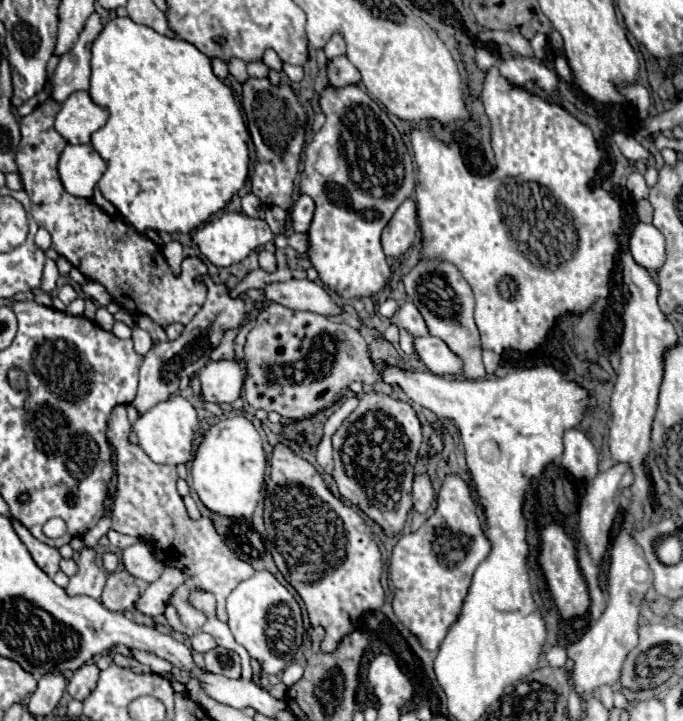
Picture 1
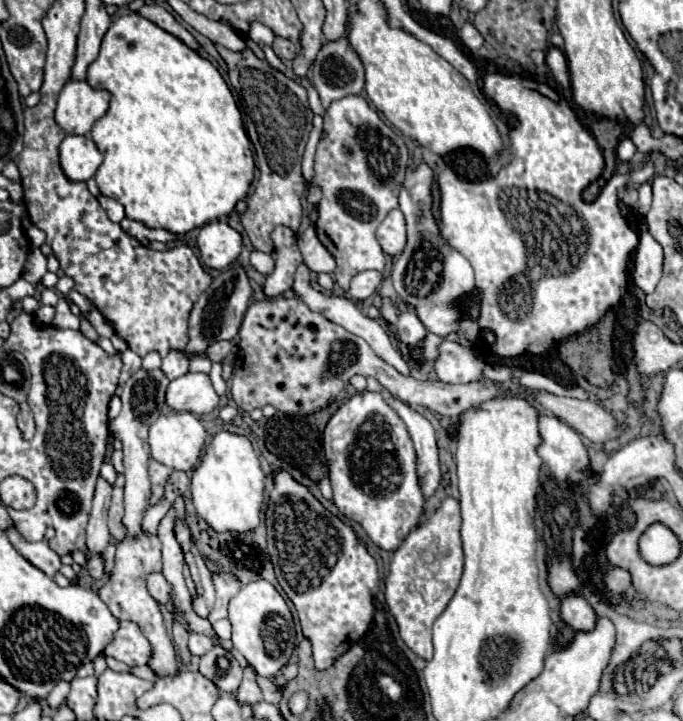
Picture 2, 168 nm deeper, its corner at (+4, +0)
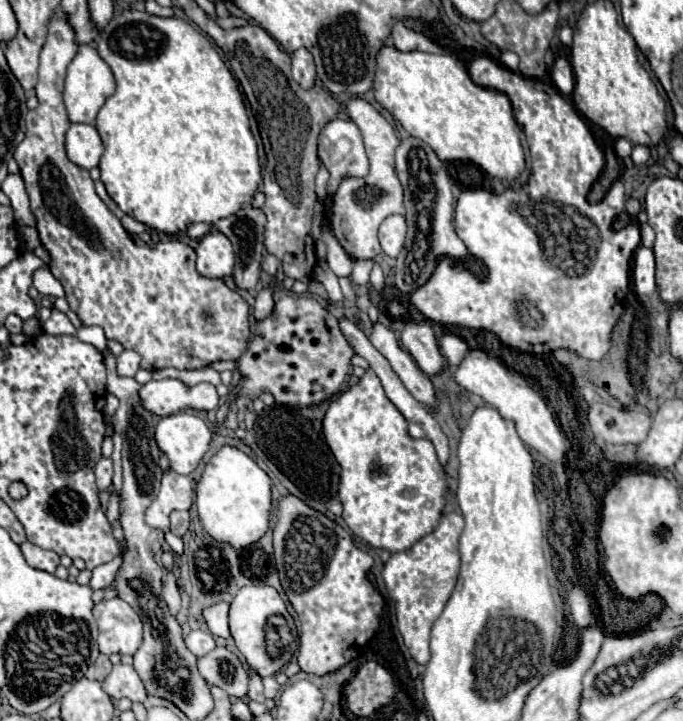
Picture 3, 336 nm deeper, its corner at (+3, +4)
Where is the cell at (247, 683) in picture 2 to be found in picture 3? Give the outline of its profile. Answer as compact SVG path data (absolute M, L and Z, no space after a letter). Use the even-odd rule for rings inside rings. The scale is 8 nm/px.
M255 672L252 673L249 679L247 697L249 697L251 701L259 701L259 703L265 701L265 697L263 697L262 678Z

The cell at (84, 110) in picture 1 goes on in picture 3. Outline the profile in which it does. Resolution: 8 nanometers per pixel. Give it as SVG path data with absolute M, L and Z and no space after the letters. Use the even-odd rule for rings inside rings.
M79 45L77 55L67 67L65 89L63 89L63 101L69 111L69 119L73 123L95 123L99 109L103 107L105 99L113 93L115 93L115 79L113 79L111 67L99 57L93 45Z

